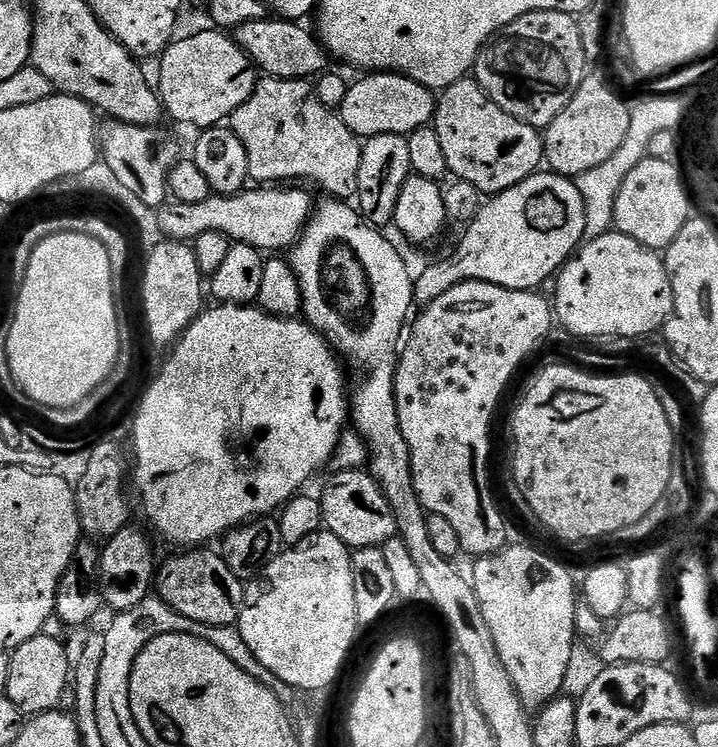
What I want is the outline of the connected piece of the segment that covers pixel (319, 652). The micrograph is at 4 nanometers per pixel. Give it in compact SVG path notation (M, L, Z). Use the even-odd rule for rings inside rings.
M321 530L311 540L273 556L255 580L247 581L238 627L255 663L303 692L324 692L340 676L356 640L352 552L334 533Z

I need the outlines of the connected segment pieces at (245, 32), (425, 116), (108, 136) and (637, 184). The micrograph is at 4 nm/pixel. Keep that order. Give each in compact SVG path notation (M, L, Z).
M265 18L246 22L242 27L235 29L234 39L265 77L274 80L311 81L329 67L330 57L327 48L313 33L311 36L304 26L295 20Z
M372 72L361 80L352 80L344 99L342 119L358 138L398 134L408 137L419 128L429 127L436 115L438 96L433 89L414 82L398 72Z
M119 122L109 125L109 128L102 132L102 160L107 171L117 177L131 193L136 194L146 206L153 210L163 209L170 196L168 179L174 166L182 159L179 142L164 126L143 128Z
M649 158L634 166L634 170L620 187L620 197L616 200L615 231L626 234L653 250L667 250L670 247L694 212L686 180L680 177L676 167L673 162Z

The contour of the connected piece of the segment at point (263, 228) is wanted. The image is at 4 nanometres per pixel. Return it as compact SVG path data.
M252 186L240 192L237 196L218 196L213 194L206 202L197 204L173 203L165 207L159 213L158 221L161 224L163 235L170 240L183 240L194 242L202 234L207 232L221 232L229 241L249 244L259 248L265 254L280 254L285 250L296 247L296 241L300 239L305 228L308 227L310 217L314 212L314 203L300 188L288 188L284 186Z

